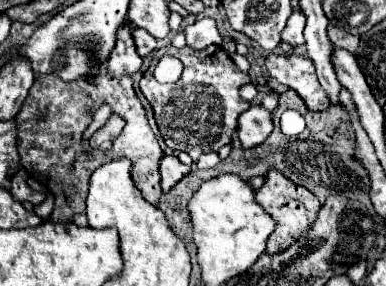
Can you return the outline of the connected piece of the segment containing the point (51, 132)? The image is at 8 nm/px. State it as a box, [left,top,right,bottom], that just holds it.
[17,74,163,224]

